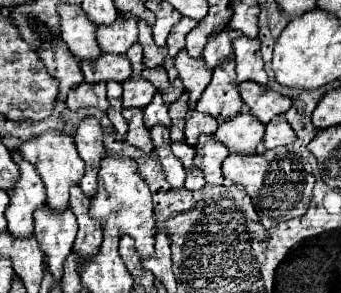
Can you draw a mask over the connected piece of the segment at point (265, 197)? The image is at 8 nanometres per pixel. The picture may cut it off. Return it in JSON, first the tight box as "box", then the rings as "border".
{"box":[223,148,315,228],"border":[[[289,148],[267,150],[265,154],[253,154],[251,158],[241,158],[241,154],[229,154],[223,162],[223,176],[245,188],[265,228],[303,216],[309,208],[311,190],[315,182],[313,174],[307,174],[303,170],[303,164]]]}

